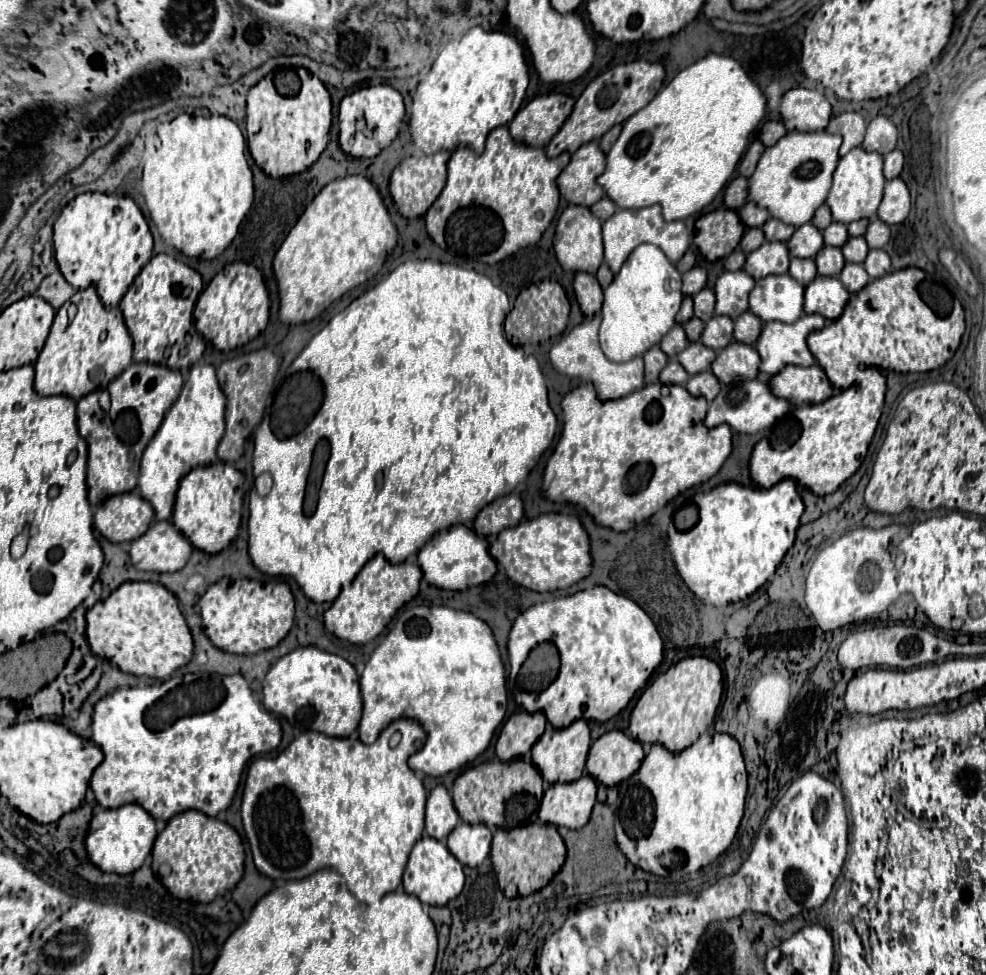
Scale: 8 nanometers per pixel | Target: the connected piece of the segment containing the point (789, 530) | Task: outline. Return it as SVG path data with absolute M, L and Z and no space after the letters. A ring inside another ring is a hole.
M783 480L769 490L723 484L701 494L697 506L699 520L693 528L679 532L669 522L669 550L683 582L711 606L743 600L759 590L791 548L803 514L795 480Z

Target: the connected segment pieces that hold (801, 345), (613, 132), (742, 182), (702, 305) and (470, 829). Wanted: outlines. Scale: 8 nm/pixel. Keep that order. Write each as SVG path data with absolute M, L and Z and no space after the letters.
M805 314L805 316L801 316L797 322L793 322L793 324L783 324L783 322L765 322L763 324L763 330L761 330L761 336L759 336L759 340L757 340L757 344L755 344L755 348L757 348L757 352L759 352L759 356L761 356L761 366L759 366L759 370L761 372L765 372L767 376L773 376L773 374L777 374L783 366L787 366L787 364L795 364L795 366L813 366L815 364L815 358L813 358L813 354L809 352L809 348L807 348L807 344L805 344L805 340L807 340L807 336L813 332L813 330L817 330L817 328L823 328L825 326L825 318L823 316L819 316L819 314Z
M617 124L617 126L613 126L601 140L599 140L599 146L601 146L601 150L603 152L609 152L609 148L613 146L613 142L617 140L617 136L621 134L621 124Z
M735 176L727 186L725 186L725 192L723 192L723 204L731 210L737 210L741 208L741 204L747 202L747 186L749 186L749 180L743 178L743 176Z
M703 288L699 294L693 296L695 302L695 316L703 322L713 318L713 308L715 308L715 294L709 288Z
M459 822L457 828L447 838L447 848L465 866L481 866L489 856L491 830L485 824L465 824Z

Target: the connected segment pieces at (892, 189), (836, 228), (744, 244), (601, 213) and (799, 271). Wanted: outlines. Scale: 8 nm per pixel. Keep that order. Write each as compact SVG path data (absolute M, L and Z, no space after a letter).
M901 178L889 180L885 184L885 194L879 206L879 218L885 220L885 224L901 224L911 210L911 198L909 188Z
M831 222L829 228L823 230L823 240L827 246L837 246L841 248L847 242L849 234L847 234L847 226L841 222Z
M747 228L739 246L745 254L749 254L749 252L753 252L753 248L759 248L763 242L765 242L765 236L763 236L761 228Z
M601 198L597 204L593 204L591 206L591 212L601 220L601 222L605 222L613 212L615 212L615 204L609 200L609 198Z
M791 258L791 266L789 266L789 276L793 276L799 284L807 286L815 276L817 276L817 268L815 268L815 260L813 258Z

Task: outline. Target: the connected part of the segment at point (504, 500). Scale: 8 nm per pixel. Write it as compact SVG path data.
M501 496L497 500L493 500L493 504L487 504L477 520L473 530L477 532L477 536L483 538L491 538L495 534L499 534L503 528L511 528L517 526L519 520L523 516L523 502L519 496Z

